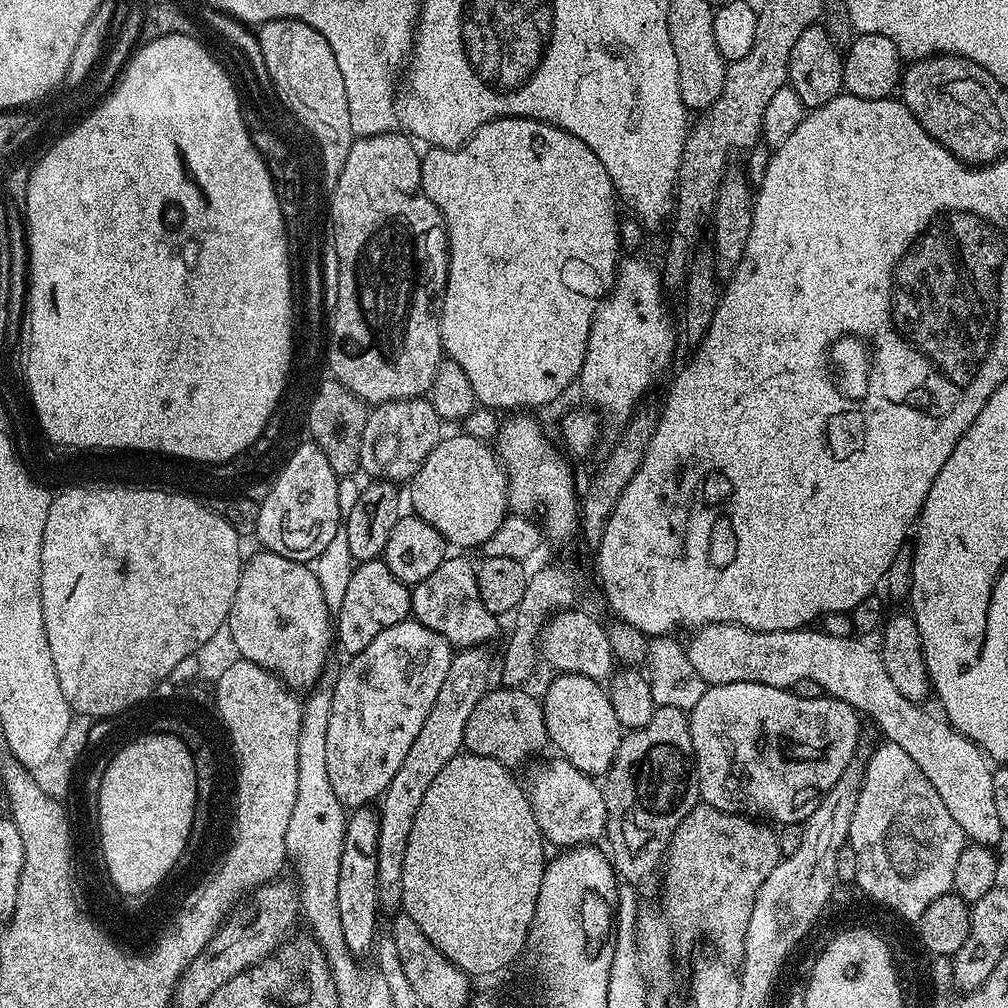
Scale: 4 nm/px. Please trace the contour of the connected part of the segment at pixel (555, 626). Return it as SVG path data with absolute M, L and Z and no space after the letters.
M573 606L557 611L545 623L544 631L540 633L538 652L550 667L556 668L557 673L569 672L582 674L591 680L607 681L614 671L617 663L615 654L612 653L608 629L599 624L588 612L579 612L579 607Z

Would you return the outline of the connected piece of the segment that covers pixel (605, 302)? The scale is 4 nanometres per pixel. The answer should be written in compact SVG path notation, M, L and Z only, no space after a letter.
M626 260L617 267L615 284L596 308L594 322L590 326L586 358L578 377L578 388L584 391L585 398L590 402L588 404L608 416L617 416L620 422L627 421L641 407L640 399L655 382L656 375L667 370L676 352L676 336L678 340L677 329L676 332L672 329L672 320L664 305L666 289L661 269L651 268L644 260Z

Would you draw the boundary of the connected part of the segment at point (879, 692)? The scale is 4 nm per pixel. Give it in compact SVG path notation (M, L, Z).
M705 624L692 637L686 640L686 651L688 660L694 665L694 670L702 674L705 685L729 684L730 682L758 682L775 688L795 689L798 682L809 680L818 682L825 694L832 696L835 700L841 700L856 709L857 713L869 716L874 723L880 727L880 732L885 741L890 744L902 746L910 758L918 765L918 770L926 774L930 786L938 790L938 798L958 826L962 826L965 837L969 841L996 846L1000 835L1005 835L1006 829L998 820L998 806L994 802L994 775L993 765L989 757L985 756L983 748L976 745L973 740L963 736L958 729L952 727L947 719L935 716L927 712L924 706L917 701L906 698L894 687L890 674L886 674L886 666L882 662L879 651L867 644L867 639L857 638L851 635L844 638L836 638L826 631L817 630L815 627L805 626L794 630L782 630L781 632L759 632L749 630L737 624Z

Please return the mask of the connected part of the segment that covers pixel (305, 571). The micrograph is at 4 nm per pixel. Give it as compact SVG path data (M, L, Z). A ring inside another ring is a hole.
M259 550L243 561L238 590L234 590L234 602L230 606L228 626L233 644L243 659L262 666L267 672L279 676L293 690L312 690L326 671L328 647L334 644L334 616L328 611L326 598L322 598L322 586L314 578L307 563L291 560L282 554Z

